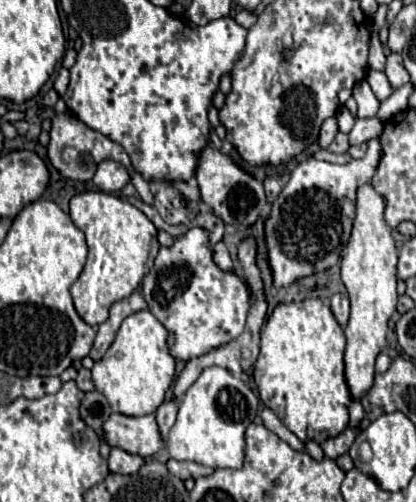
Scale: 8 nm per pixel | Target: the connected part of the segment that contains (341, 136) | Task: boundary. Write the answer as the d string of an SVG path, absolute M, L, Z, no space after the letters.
M337 133L335 141L327 147L327 151L331 151L331 153L347 153L347 149L349 149L349 141L347 141L345 133Z

